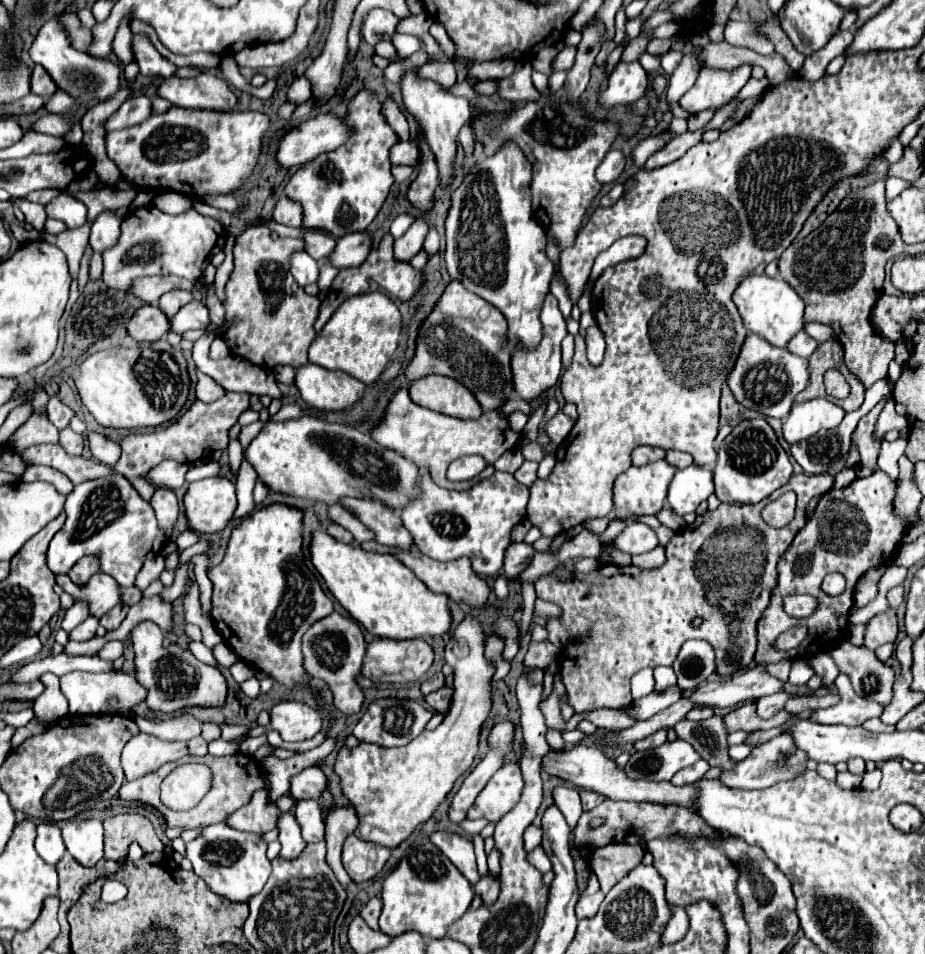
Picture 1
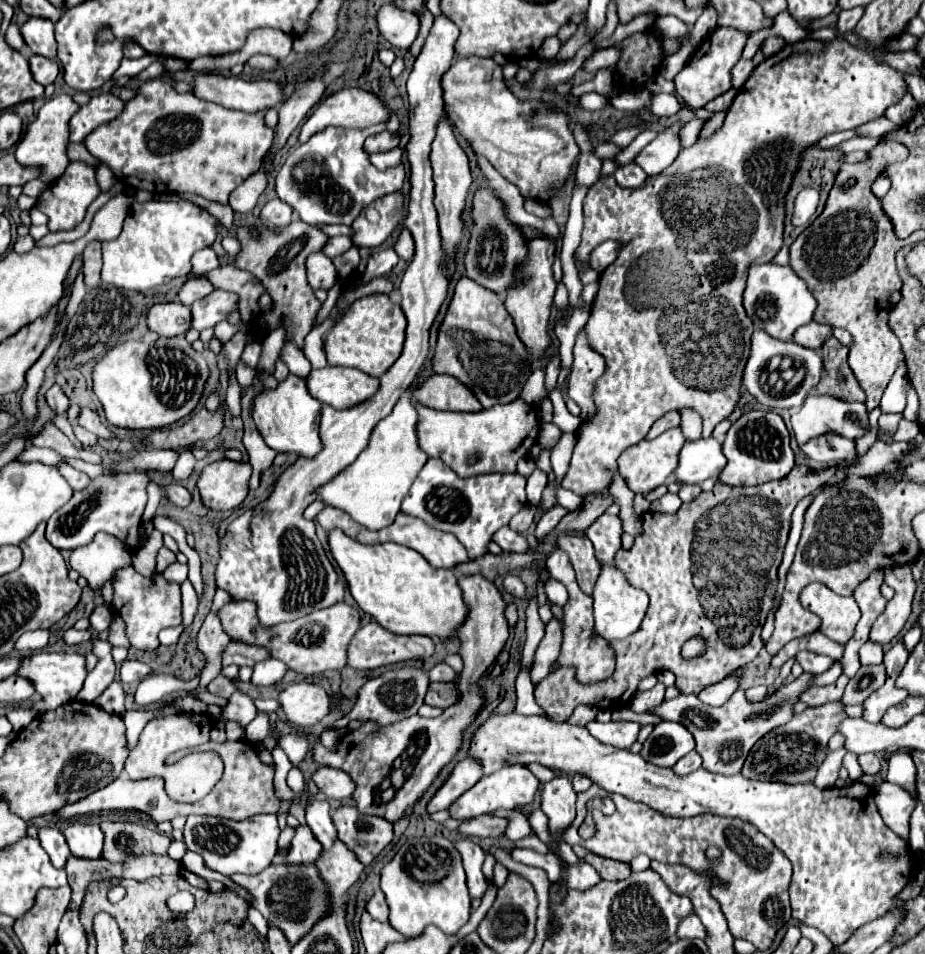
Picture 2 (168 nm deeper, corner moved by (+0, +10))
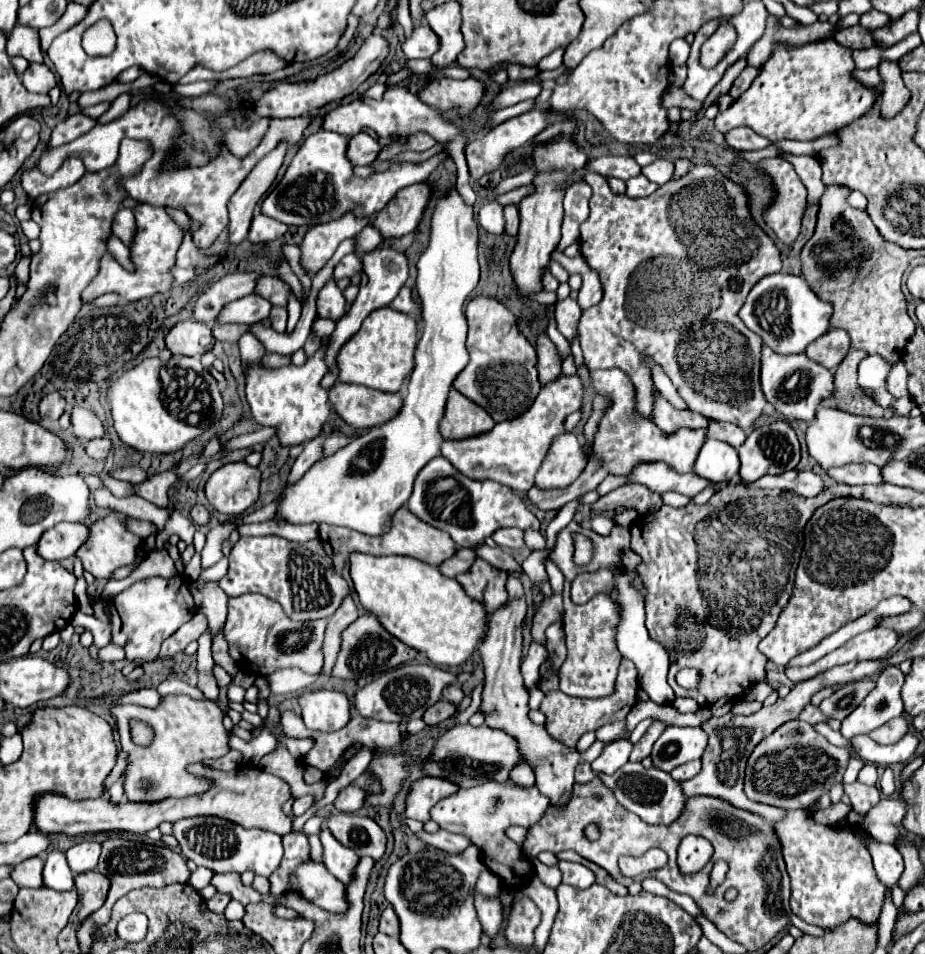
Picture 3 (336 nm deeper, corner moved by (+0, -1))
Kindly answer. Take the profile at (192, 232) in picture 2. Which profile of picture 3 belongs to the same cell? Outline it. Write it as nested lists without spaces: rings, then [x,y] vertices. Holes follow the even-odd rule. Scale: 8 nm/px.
[[[140,203],[134,207],[134,215],[136,215],[138,229],[136,229],[136,237],[134,237],[134,247],[130,249],[130,257],[136,263],[138,271],[130,273],[122,265],[118,265],[112,255],[104,255],[98,277],[82,293],[84,305],[92,303],[96,297],[100,297],[104,293],[118,293],[126,301],[138,301],[144,297],[152,297],[154,293],[168,291],[172,287],[174,277],[170,275],[170,269],[174,267],[174,257],[182,243],[184,231],[170,219],[170,215],[164,211],[164,207],[152,207],[152,205]]]

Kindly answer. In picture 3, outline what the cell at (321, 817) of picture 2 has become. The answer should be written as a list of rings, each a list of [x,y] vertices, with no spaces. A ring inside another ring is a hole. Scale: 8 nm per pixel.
[[[324,829],[320,833],[320,841],[324,845],[324,865],[326,865],[326,869],[338,881],[348,885],[354,879],[354,869],[356,869],[356,863],[360,861],[360,857],[354,851],[350,851],[348,847],[344,847],[342,843],[338,843],[328,829]]]

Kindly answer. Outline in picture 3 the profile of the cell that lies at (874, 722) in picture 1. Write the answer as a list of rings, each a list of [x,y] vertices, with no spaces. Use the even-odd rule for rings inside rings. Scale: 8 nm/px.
[[[808,703],[808,705],[800,711],[798,719],[804,719],[804,721],[808,721],[808,723],[820,723],[820,721],[826,721],[828,717],[824,717],[818,707],[814,707],[812,703]]]

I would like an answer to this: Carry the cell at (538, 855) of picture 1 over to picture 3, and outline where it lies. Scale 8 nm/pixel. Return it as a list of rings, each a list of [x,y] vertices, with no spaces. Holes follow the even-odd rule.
[[[560,861],[560,863],[558,863],[558,867],[560,867],[562,875],[564,875],[564,877],[562,877],[562,881],[564,881],[564,883],[568,883],[568,885],[572,885],[572,887],[586,889],[586,887],[590,887],[590,885],[594,883],[594,873],[592,873],[588,867],[580,865],[580,863]]]

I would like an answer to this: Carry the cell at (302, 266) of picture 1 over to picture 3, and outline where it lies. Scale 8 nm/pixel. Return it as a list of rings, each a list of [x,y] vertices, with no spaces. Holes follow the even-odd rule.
[[[328,281],[318,295],[318,317],[332,321],[342,319],[346,313],[346,299],[334,281]]]

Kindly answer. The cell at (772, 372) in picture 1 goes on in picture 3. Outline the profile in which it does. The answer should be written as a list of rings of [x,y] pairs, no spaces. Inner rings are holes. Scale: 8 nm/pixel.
[[[762,347],[762,391],[766,399],[776,407],[778,413],[790,419],[812,421],[816,417],[816,407],[822,399],[832,395],[834,391],[834,375],[808,359],[804,353],[800,355],[778,355],[768,347]]]

